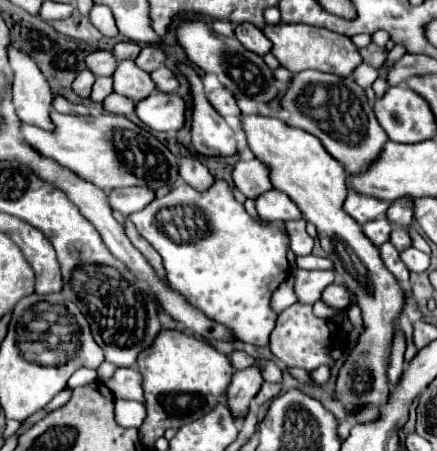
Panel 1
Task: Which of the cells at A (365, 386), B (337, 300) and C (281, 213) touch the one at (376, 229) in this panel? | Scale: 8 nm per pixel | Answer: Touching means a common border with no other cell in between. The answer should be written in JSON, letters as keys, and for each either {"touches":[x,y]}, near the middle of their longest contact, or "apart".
{"A":{"touches":[368,238]},"B":"apart","C":"apart"}

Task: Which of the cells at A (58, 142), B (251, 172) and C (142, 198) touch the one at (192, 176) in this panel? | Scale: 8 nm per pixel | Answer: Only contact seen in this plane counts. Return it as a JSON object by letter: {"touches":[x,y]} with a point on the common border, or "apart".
{"A":{"touches":[179,169]},"B":"apart","C":"apart"}

